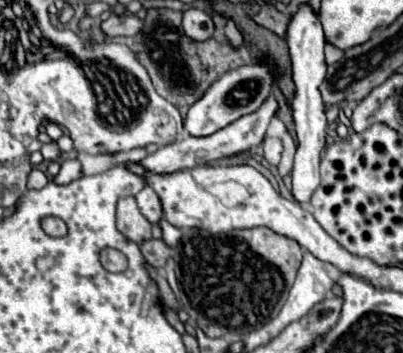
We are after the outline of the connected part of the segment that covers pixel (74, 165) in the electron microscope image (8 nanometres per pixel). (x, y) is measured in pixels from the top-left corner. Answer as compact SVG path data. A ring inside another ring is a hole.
M64 160L60 174L54 178L56 184L68 184L72 180L78 180L82 176L82 164L80 160Z

